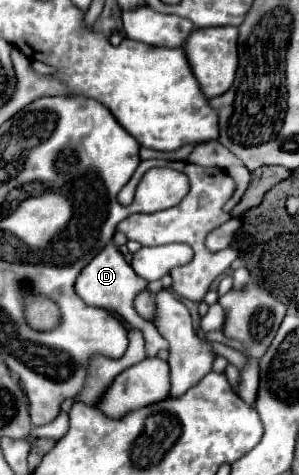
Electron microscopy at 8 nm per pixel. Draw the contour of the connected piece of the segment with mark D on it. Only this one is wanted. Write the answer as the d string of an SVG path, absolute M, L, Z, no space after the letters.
M109 244L105 246L85 268L83 272L79 274L77 278L77 294L81 296L81 300L89 306L97 306L97 308L105 308L109 312L115 312L119 316L123 316L133 328L139 328L145 336L145 348L147 348L147 354L149 356L155 356L159 350L169 350L169 344L165 342L165 338L155 330L155 326L151 322L147 322L145 318L141 318L133 306L133 300L135 296L147 286L147 282L143 278L139 278L133 268L125 262L123 254L119 252L119 248L115 244Z

